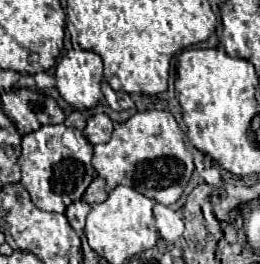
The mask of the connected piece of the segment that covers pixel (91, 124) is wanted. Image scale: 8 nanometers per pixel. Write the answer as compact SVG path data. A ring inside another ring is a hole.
M95 114L87 120L87 126L83 130L83 136L91 142L91 144L101 144L101 142L109 142L113 132L113 122L107 114Z

